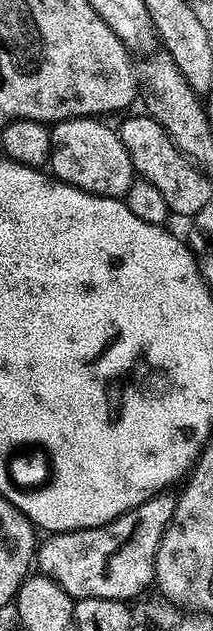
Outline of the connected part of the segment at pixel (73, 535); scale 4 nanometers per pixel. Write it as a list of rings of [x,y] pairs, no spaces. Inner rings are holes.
[[[156,494],[149,502],[126,514],[120,514],[101,526],[85,530],[68,530],[65,534],[49,533],[39,543],[34,559],[39,573],[54,579],[73,600],[81,598],[118,598],[133,600],[156,577],[156,553],[164,530],[176,511],[177,495]]]

